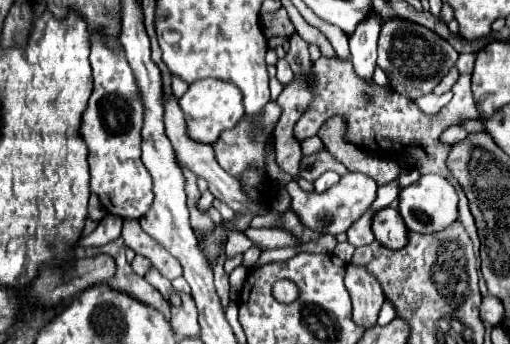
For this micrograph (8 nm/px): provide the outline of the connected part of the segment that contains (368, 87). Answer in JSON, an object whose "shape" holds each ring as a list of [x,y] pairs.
{"shape":[[[321,56],[313,64],[313,70],[315,70],[315,88],[313,88],[315,98],[311,102],[309,112],[305,112],[305,116],[301,116],[299,122],[295,124],[295,136],[299,140],[315,136],[327,118],[341,114],[349,122],[347,138],[351,142],[363,146],[363,149],[377,153],[378,148],[374,148],[374,144],[385,139],[395,140],[395,142],[401,142],[401,146],[406,147],[401,152],[404,154],[375,155],[394,160],[397,159],[397,155],[408,156],[414,160],[414,167],[421,174],[439,174],[443,178],[449,176],[449,172],[445,168],[445,158],[449,154],[449,146],[439,142],[439,134],[447,126],[457,124],[463,118],[477,118],[469,74],[459,76],[459,80],[453,86],[453,100],[445,108],[441,108],[441,114],[427,116],[427,114],[421,114],[421,110],[417,108],[415,102],[407,102],[407,98],[403,94],[395,92],[391,86],[379,86],[373,80],[359,78],[353,70],[351,58],[341,60],[339,56],[333,56],[333,58]]]}

